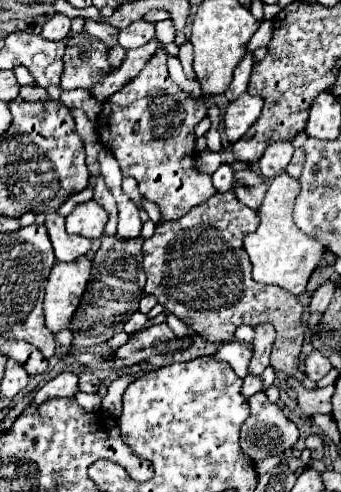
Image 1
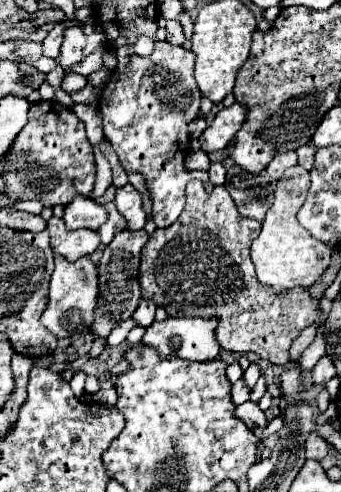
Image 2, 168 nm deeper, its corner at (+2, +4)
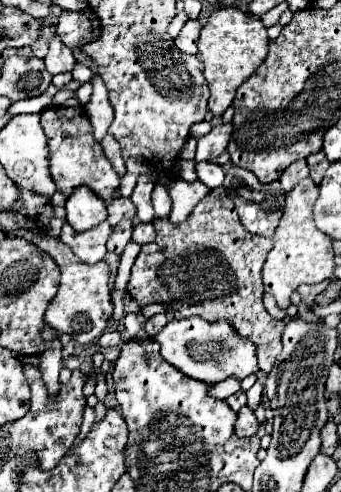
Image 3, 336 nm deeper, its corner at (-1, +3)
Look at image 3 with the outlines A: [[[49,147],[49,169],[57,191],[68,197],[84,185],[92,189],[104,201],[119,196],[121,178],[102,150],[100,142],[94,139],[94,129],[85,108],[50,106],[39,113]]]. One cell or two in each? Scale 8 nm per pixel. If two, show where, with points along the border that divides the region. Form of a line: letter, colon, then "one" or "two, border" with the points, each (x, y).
A: one

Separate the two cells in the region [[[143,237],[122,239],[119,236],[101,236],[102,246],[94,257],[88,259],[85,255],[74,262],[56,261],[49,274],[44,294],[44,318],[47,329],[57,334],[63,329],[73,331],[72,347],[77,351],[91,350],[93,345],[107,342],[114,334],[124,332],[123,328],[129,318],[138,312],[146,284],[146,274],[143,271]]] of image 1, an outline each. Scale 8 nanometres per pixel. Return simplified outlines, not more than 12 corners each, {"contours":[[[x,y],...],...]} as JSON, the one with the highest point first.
{"contours":[[[101,236],[72,347],[124,332],[146,284],[143,237]],[[92,261],[55,262],[43,302],[53,335],[70,329]]]}

